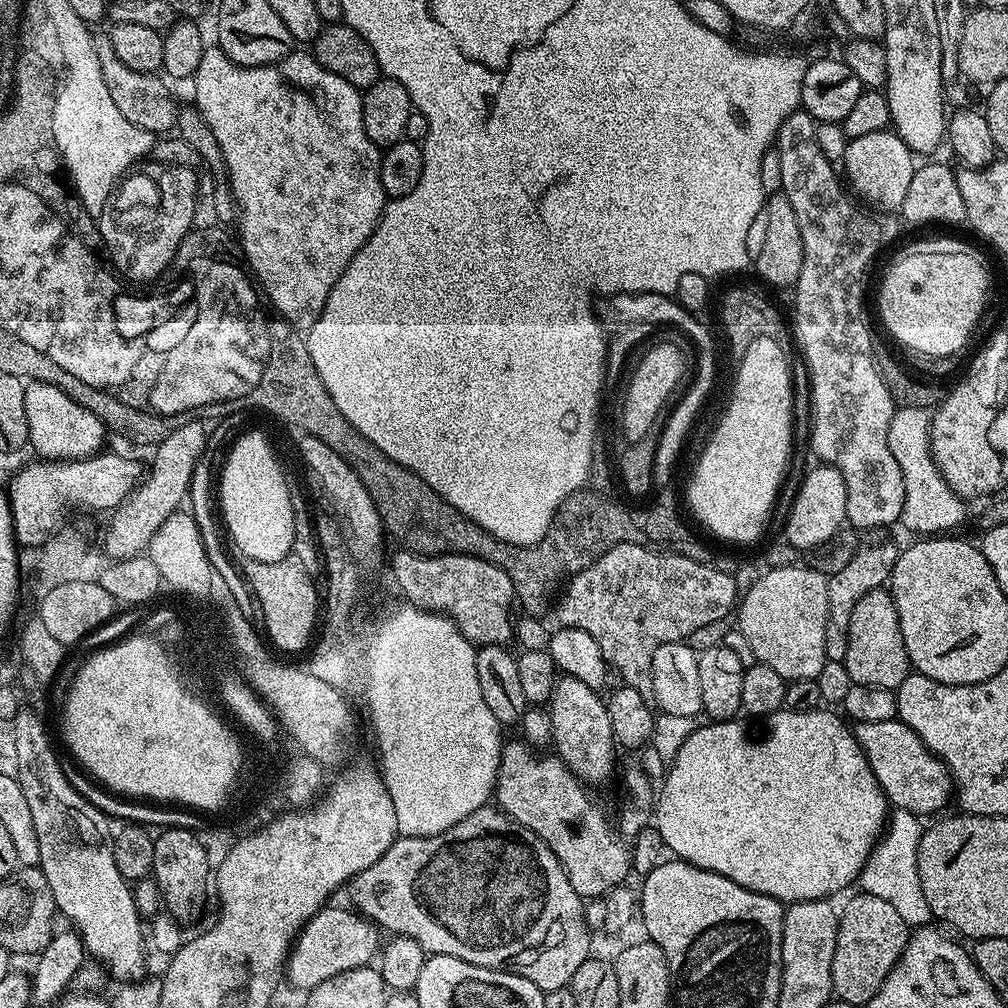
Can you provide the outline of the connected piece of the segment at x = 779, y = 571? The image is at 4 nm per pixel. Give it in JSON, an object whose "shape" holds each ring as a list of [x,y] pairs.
{"shape":[[[800,562],[772,568],[763,574],[743,593],[736,612],[736,628],[744,635],[748,648],[759,663],[778,670],[785,682],[794,680],[816,680],[826,666],[829,658],[826,654],[826,626],[830,614],[830,594],[828,576],[816,568],[803,568]]]}

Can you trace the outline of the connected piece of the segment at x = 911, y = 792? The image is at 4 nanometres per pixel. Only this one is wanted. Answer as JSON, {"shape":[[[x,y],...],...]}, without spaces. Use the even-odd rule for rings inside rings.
{"shape":[[[898,718],[886,722],[860,722],[855,725],[854,735],[889,805],[905,808],[924,818],[927,812],[936,812],[947,802],[948,787],[951,789],[954,784],[952,773],[910,726]]]}

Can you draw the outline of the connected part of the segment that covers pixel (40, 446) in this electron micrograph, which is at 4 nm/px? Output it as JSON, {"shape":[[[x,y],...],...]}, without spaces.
{"shape":[[[32,382],[28,384],[26,392],[26,418],[28,419],[28,444],[36,451],[37,457],[45,460],[83,460],[85,456],[95,456],[105,447],[104,436],[106,429],[102,421],[86,406],[78,406],[58,386]]]}

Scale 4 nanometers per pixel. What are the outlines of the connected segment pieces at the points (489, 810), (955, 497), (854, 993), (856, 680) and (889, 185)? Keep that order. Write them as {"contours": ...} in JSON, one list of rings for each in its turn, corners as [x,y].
{"contours":[[[[485,806],[478,809],[474,814],[462,818],[462,822],[450,826],[450,830],[446,830],[442,834],[400,836],[390,846],[390,850],[386,850],[386,854],[382,854],[382,858],[378,858],[378,862],[374,862],[374,866],[362,870],[354,877],[347,885],[346,892],[352,895],[353,902],[357,904],[353,905],[374,924],[384,930],[389,928],[387,930],[389,933],[414,938],[414,942],[418,942],[418,946],[422,946],[425,953],[433,956],[453,956],[462,958],[462,962],[470,962],[474,966],[499,968],[513,972],[516,976],[534,982],[534,986],[538,986],[543,993],[569,987],[578,966],[582,966],[582,962],[589,959],[590,956],[592,932],[585,916],[586,904],[574,890],[566,870],[560,865],[560,859],[548,849],[546,842],[542,842],[542,838],[538,838],[535,832],[523,828],[517,820],[504,815],[503,811],[496,806]]],[[[897,407],[890,418],[888,445],[898,470],[902,470],[904,509],[899,523],[905,524],[912,534],[948,534],[964,520],[965,501],[940,475],[932,459],[932,415],[928,408]]],[[[861,891],[859,895],[854,897],[844,909],[842,907],[839,909],[840,925],[832,963],[832,990],[835,999],[845,1000],[850,1006],[863,1006],[866,1002],[870,1002],[870,998],[874,998],[874,994],[878,994],[882,982],[886,982],[890,970],[900,960],[910,935],[908,924],[902,922],[898,910],[894,910],[890,902],[886,902],[883,898],[874,898],[865,891]]],[[[877,590],[866,594],[854,606],[848,627],[848,645],[843,660],[854,684],[878,686],[895,690],[910,675],[906,646],[902,642],[902,630],[896,607],[887,591]]],[[[883,130],[849,139],[842,161],[842,172],[846,177],[847,187],[869,209],[877,208],[880,212],[895,213],[902,206],[902,202],[906,202],[906,193],[910,191],[910,178],[914,178],[917,167],[914,153],[908,148],[906,142],[892,130]]]]}

